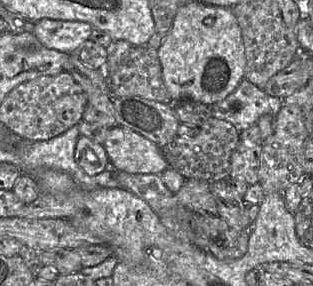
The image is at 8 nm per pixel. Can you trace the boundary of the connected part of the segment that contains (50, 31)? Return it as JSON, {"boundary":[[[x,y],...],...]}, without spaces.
{"boundary":[[[41,19],[36,22],[32,33],[41,44],[69,55],[90,38],[93,27],[83,21]]]}

